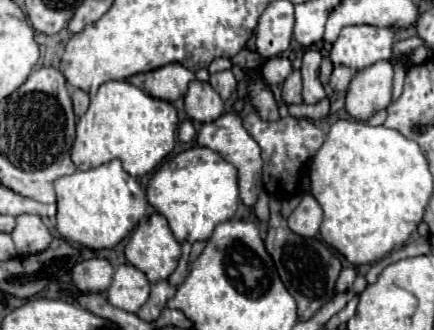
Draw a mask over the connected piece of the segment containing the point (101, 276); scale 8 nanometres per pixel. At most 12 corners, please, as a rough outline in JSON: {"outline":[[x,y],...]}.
{"outline":[[108,259],[74,265],[72,281],[80,291],[106,291],[112,281]]}

